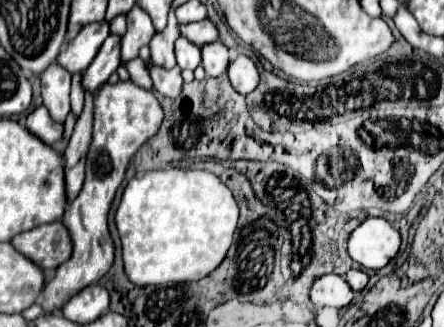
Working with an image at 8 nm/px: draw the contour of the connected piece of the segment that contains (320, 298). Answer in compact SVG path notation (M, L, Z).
M324 274L316 278L310 286L310 302L320 306L332 306L332 308L344 308L354 298L354 292L350 286L346 286L344 276L338 274Z

